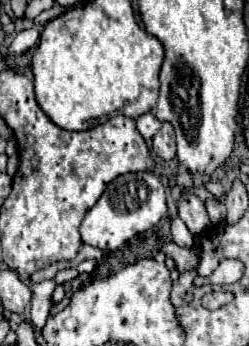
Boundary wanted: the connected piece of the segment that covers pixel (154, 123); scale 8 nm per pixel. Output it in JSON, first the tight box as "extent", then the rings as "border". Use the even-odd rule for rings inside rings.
{"extent":[136,112,160,142],"border":[[[148,112],[148,114],[142,114],[138,120],[136,120],[136,128],[138,128],[138,132],[144,136],[144,140],[146,142],[150,142],[152,140],[152,136],[160,130],[160,120],[152,114],[152,112]]]}

